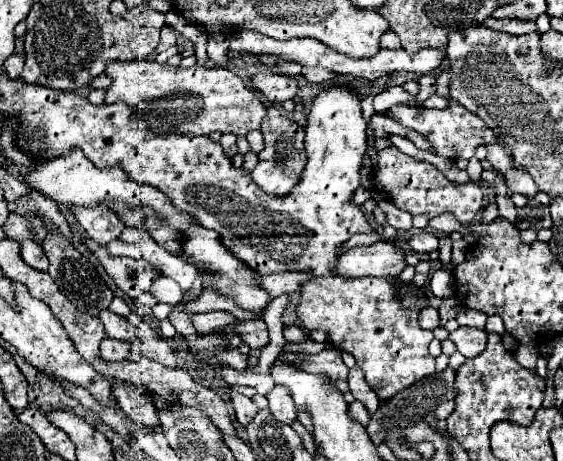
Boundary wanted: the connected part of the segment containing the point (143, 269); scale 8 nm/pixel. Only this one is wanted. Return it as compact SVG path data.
M82 237L82 243L102 263L118 289L122 289L132 299L136 299L140 293L148 292L153 282L158 279L156 271L152 271L152 267L148 267L148 263L142 259L114 257L108 253L106 245L100 245L90 237Z

